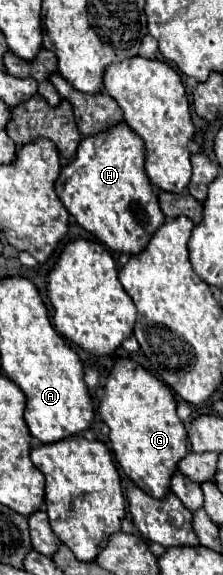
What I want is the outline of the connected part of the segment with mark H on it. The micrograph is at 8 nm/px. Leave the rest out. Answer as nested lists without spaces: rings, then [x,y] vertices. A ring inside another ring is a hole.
[[[125,122],[109,126],[95,136],[83,136],[77,154],[61,168],[55,180],[55,192],[67,212],[81,228],[95,234],[101,244],[115,252],[137,254],[145,248],[147,238],[165,222],[157,192],[145,174],[143,140],[131,132]]]

